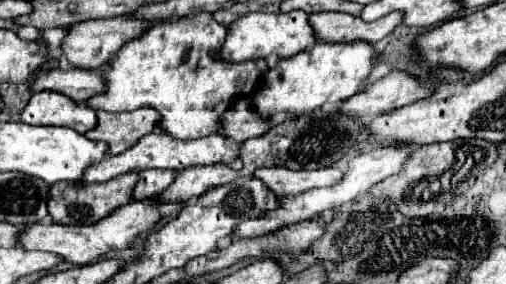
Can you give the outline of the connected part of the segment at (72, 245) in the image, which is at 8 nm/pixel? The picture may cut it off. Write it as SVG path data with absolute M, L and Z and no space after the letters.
M152 199L132 201L132 203L116 209L112 215L100 219L94 225L58 225L58 223L28 225L26 229L22 229L18 245L24 249L38 249L38 251L54 253L54 255L58 255L64 261L70 261L74 265L88 265L88 263L98 261L98 257L108 253L108 251L128 249L134 243L136 235L150 231L158 221L160 221L158 205Z

